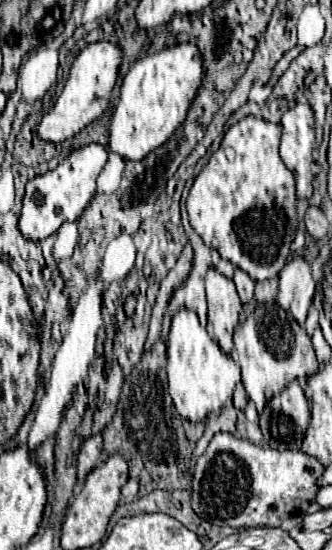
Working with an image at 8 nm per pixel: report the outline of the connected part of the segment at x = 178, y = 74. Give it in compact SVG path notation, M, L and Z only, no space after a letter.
M194 44L168 46L162 52L148 54L130 68L122 82L120 104L110 120L110 148L124 160L142 160L148 152L162 146L174 130L186 120L190 102L202 84L204 62Z

